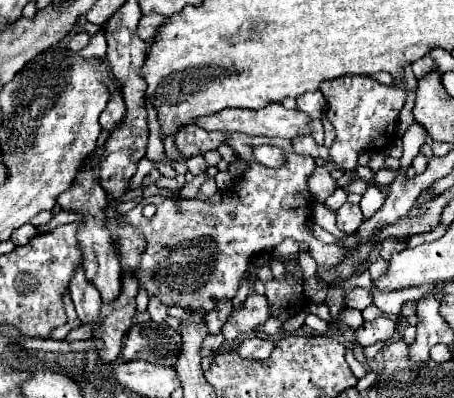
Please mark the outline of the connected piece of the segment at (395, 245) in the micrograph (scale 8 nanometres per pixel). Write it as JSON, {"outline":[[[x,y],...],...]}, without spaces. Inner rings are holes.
{"outline":[[[389,239],[389,241],[383,241],[381,243],[383,247],[381,247],[381,255],[385,257],[385,259],[389,259],[389,255],[393,253],[393,251],[403,251],[403,249],[407,249],[407,239]]]}

